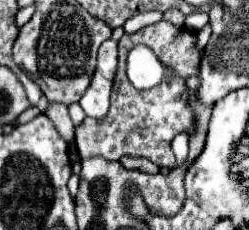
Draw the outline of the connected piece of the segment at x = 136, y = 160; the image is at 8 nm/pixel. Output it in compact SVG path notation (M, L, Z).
M122 157L120 163L126 167L126 169L140 169L144 173L158 173L158 165L154 165L152 161L144 159L144 157Z

